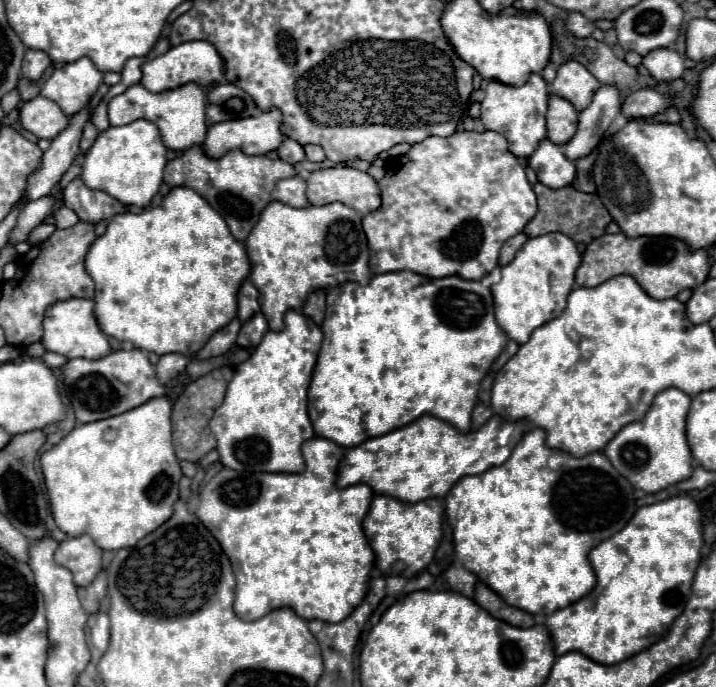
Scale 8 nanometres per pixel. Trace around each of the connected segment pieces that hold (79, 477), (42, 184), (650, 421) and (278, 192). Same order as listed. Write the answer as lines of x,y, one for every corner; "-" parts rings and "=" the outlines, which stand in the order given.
160,396
108,420
86,424
76,422
76,428
68,436
64,436
56,446
40,456
52,514
64,534
88,534
102,550
116,552
120,548
134,548
138,540
160,528
160,524
172,516
172,506
178,500
178,480
182,476
178,458
172,448
172,406
174,400
170,396
=
86,106
78,114
70,116
68,128
58,134
58,138
52,140
52,146
44,152
40,168
28,178
28,188
26,188
26,198
28,200
38,200
42,196
48,196
52,186
60,182
62,174
72,166
78,144
82,138
82,130
86,122
90,120
90,108
=
668,388
656,394
650,410
638,422
624,426
604,448
612,466
636,488
656,494
670,484
678,484
692,474
692,456
686,444
686,414
690,396
678,388
=
300,176
278,180
274,190
272,190
272,200
284,202
284,204
288,204
292,208
306,208
308,206
306,182

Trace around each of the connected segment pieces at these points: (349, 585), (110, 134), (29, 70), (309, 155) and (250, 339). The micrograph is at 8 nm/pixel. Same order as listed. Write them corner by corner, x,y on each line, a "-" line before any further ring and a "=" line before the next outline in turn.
324,438
306,440
302,444
302,456
306,462
302,474
236,472
232,468
222,468
200,492
200,504
194,514
218,540
232,564
236,576
234,612
242,620
258,620
272,610
292,608
304,620
340,622
368,592
374,552
364,540
362,520
374,492
366,484
336,488
336,470
344,456
344,448
338,444
=
136,120
126,126
108,128
100,132
94,146
86,152
80,180
92,188
110,194
128,206
148,206
162,184
166,166
166,146
162,144
158,128
148,120
=
28,50
24,56
24,64
22,64
22,80
26,82
40,82
44,76
44,70
52,64
52,60
48,58
46,52
42,50
=
308,144
308,146
304,146
304,150
306,150
306,160
310,160
310,162
326,160
324,150
320,146
316,146
316,144
=
256,312
250,320
246,320
242,324
242,330
238,334
238,344
242,348
252,350
252,348
256,348
256,344
260,344
260,340
262,340
262,336
264,336
266,330
268,330
268,324
266,324
264,314

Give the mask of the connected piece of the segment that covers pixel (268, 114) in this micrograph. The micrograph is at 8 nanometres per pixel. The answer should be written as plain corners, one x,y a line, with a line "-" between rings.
278,108
266,110
258,116
248,116
248,118
240,118
240,120
228,120
228,122
220,122
220,124
212,124
208,128
206,140
202,144
204,152
212,158
220,158
224,156
228,150
242,150
244,154
252,154
252,156
264,156
272,150
278,150
278,146
284,142
284,132
282,132
282,114

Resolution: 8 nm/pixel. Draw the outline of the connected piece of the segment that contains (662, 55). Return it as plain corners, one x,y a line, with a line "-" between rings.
658,48
652,50
644,56
642,62
648,72
658,80
658,82
668,82
668,80
676,80
682,76
684,72
684,60
682,56
672,50
672,48

